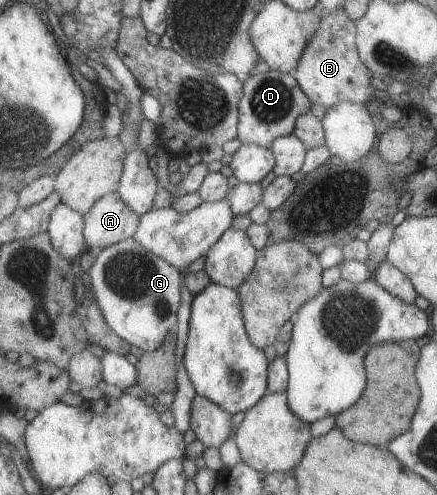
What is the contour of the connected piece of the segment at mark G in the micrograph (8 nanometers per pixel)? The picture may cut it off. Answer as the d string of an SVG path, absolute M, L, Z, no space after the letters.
M129 238L101 251L91 269L92 285L107 324L144 352L159 349L178 324L184 274L173 264Z

